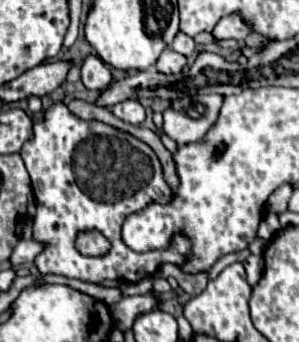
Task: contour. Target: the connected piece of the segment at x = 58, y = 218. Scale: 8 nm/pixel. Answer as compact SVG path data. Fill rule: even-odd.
M54 104L50 110L44 112L44 120L34 124L34 138L26 142L20 150L22 160L26 164L26 170L32 178L32 190L36 198L36 216L32 224L32 238L36 242L44 244L42 254L34 260L36 268L46 274L62 274L68 278L78 278L86 282L100 284L102 280L120 280L120 282L140 282L144 276L154 276L162 264L172 262L176 266L182 266L190 260L192 246L186 234L182 230L174 234L170 246L166 250L148 250L148 252L134 252L126 244L122 244L122 222L126 216L136 214L144 210L150 202L170 202L172 200L172 188L164 180L162 164L154 150L144 144L142 140L120 132L112 126L106 126L102 122L84 122L68 112L64 104ZM96 230L100 232L108 242L110 250L102 256L84 256L76 250L76 236L78 232Z

